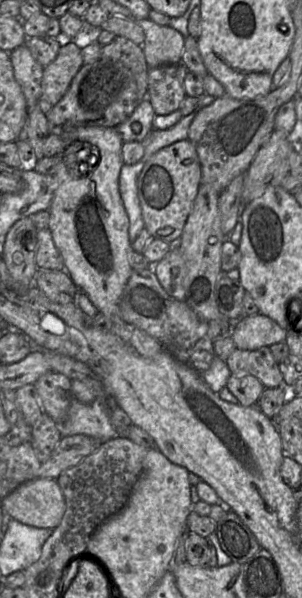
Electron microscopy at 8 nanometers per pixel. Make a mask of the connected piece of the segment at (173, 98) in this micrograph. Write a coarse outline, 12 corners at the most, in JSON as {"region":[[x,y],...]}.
{"region":[[182,63],[149,69],[147,97],[168,115],[187,97]]}

